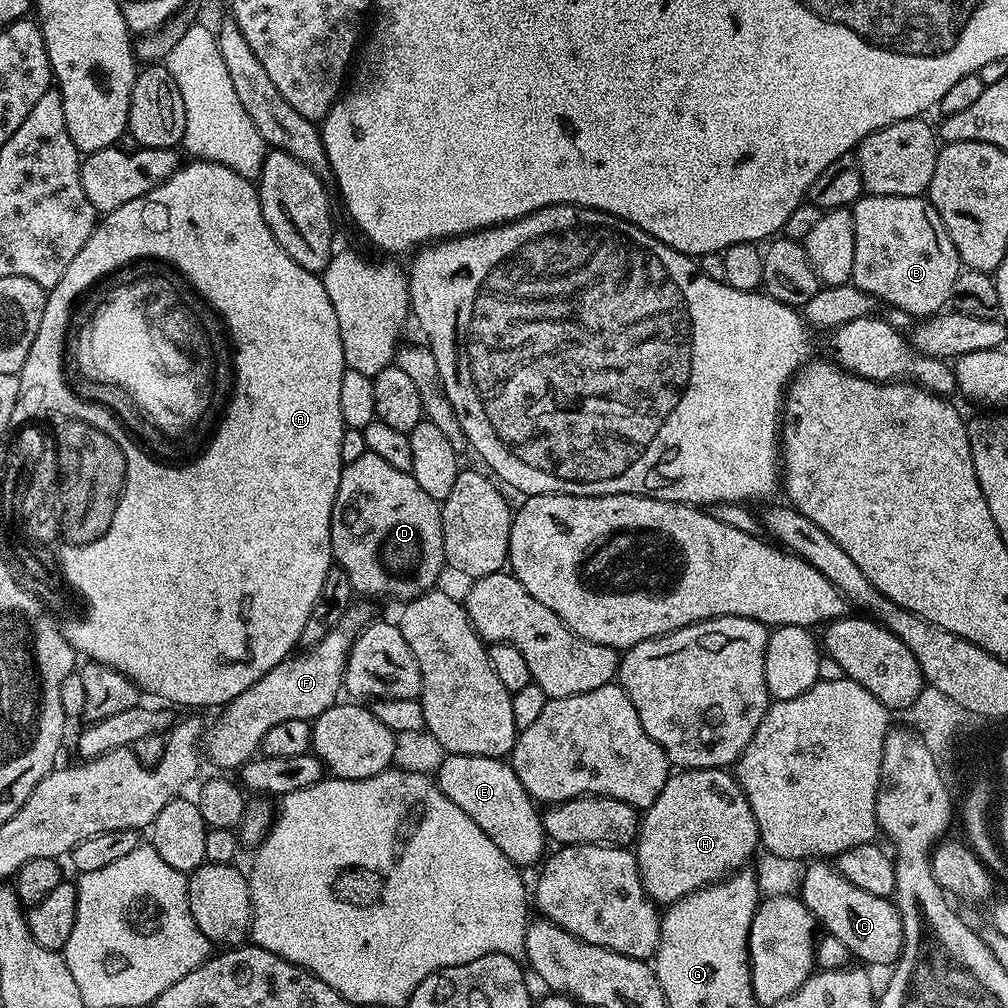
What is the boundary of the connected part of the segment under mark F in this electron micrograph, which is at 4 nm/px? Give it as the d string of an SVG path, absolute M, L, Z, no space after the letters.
M357 603L348 609L348 613L322 638L322 642L315 644L313 648L293 654L283 660L274 670L267 672L250 690L242 690L238 698L234 698L229 704L223 705L220 717L216 725L207 729L202 741L202 752L212 764L217 764L217 769L239 770L243 764L253 759L260 752L262 738L266 738L266 730L278 726L278 722L290 722L291 720L313 721L321 716L331 704L341 699L344 686L344 671L348 655L352 649L352 643L357 634L369 623L368 608L364 604Z

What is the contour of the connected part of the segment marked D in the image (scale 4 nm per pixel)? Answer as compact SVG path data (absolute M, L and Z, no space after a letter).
M367 451L362 458L340 469L338 494L332 511L332 559L346 570L353 593L389 596L407 602L437 587L440 571L445 571L440 504L413 478L411 472L394 470L378 454Z

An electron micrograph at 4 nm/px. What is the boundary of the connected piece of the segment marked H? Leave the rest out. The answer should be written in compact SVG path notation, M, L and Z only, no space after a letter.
M689 768L669 775L666 786L662 786L662 794L658 794L655 802L643 813L640 822L640 831L634 841L634 851L636 853L636 861L638 862L642 884L648 897L658 906L667 906L676 900L682 899L683 896L690 894L694 890L705 888L708 884L718 884L721 880L726 880L729 876L741 871L747 865L744 863L755 854L756 848L758 852L759 844L760 827L754 818L754 810L750 810L750 802L742 790L742 786L737 782L735 775L731 771L722 768Z

